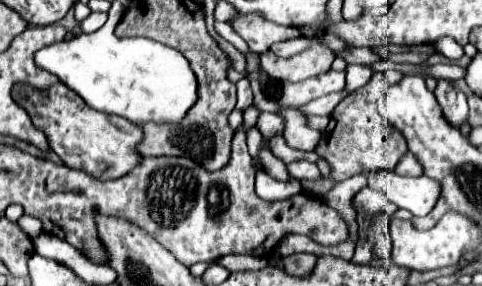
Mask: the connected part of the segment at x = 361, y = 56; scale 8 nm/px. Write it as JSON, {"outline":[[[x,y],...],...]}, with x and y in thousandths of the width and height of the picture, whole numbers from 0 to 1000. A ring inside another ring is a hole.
{"outline":[[[766,164],[737,168],[716,175],[701,189],[720,224],[759,224],[768,227],[780,213],[795,210]]]}

